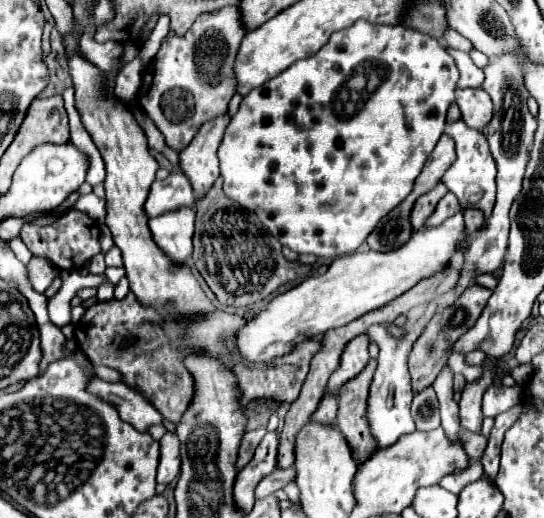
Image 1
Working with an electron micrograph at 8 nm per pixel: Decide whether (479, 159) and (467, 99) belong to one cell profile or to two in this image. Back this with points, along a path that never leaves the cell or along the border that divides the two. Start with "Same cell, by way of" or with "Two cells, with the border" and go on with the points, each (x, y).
Two cells, with the border (461, 119), (470, 128), (482, 131)

